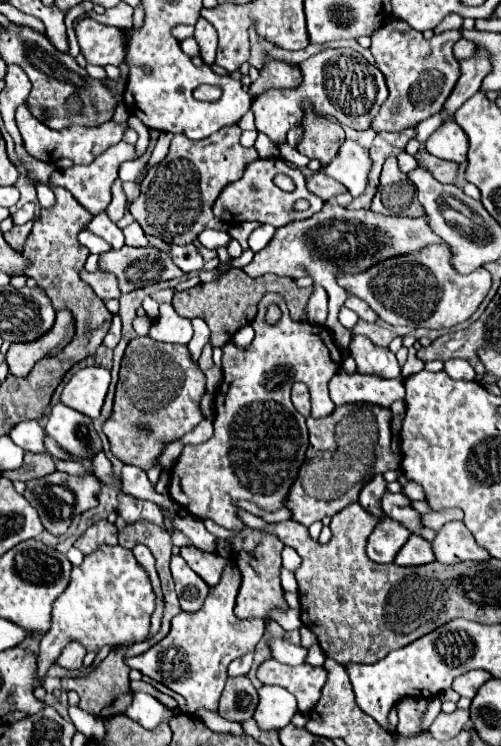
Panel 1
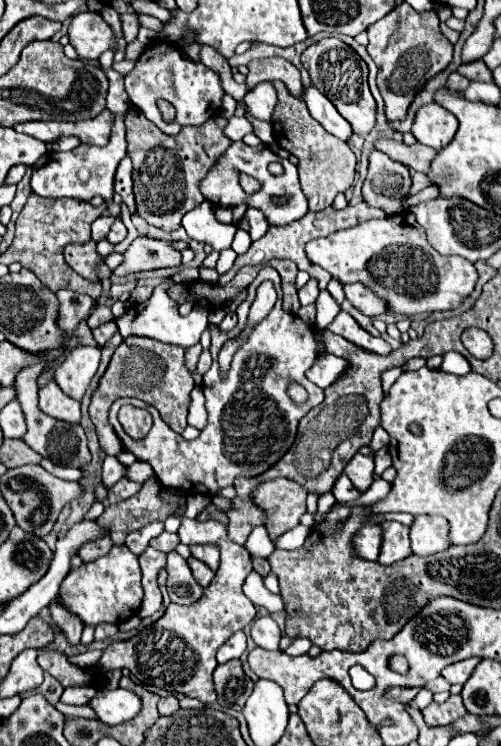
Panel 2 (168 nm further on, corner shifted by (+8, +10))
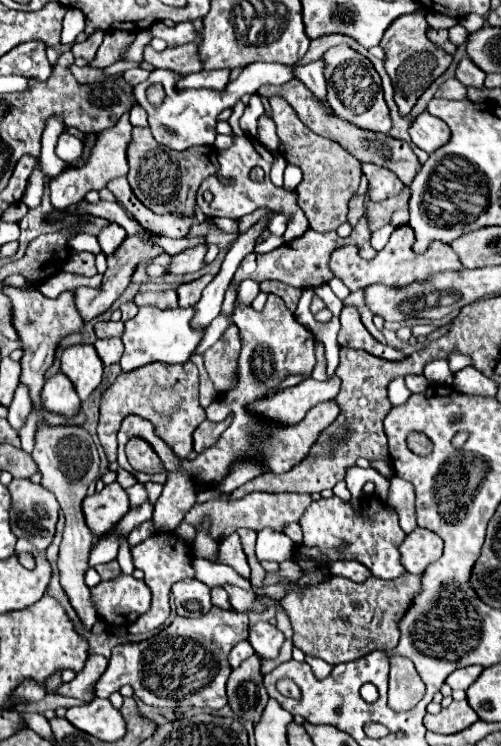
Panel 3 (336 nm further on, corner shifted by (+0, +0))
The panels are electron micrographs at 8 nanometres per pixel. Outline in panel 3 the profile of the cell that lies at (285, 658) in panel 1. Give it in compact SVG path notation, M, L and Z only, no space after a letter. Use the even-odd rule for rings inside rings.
M256 622L250 630L248 642L262 658L278 658L284 644L284 634L270 622Z

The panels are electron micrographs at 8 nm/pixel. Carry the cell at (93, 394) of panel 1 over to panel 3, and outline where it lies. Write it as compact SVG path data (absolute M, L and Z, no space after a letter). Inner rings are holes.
M78 344L66 348L62 354L62 372L72 380L80 400L86 400L102 382L104 364L90 344Z

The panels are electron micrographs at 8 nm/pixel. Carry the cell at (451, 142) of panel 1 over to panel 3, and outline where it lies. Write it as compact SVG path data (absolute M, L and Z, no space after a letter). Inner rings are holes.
M422 112L410 126L412 142L428 154L432 154L438 148L442 148L444 144L448 144L450 136L452 136L452 132L450 132L448 124L436 116L432 116L430 112Z

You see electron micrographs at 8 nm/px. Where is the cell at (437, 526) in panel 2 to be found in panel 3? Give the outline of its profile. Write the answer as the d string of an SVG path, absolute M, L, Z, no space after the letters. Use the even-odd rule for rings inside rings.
M416 528L406 536L404 544L400 546L402 564L408 572L422 574L428 568L428 564L432 564L442 556L442 548L444 542L440 536L424 528Z

